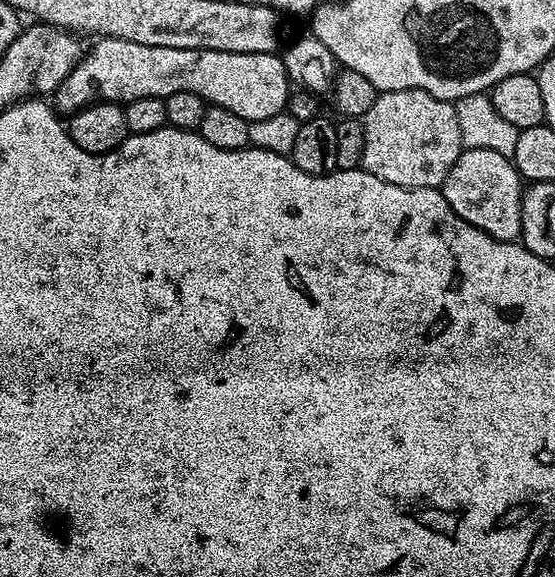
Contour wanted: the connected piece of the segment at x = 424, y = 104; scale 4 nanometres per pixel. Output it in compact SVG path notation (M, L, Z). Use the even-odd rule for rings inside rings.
M419 88L379 92L376 102L372 102L372 110L368 110L368 114L362 120L362 125L364 154L361 167L376 174L376 178L384 182L392 182L392 186L441 189L444 178L448 178L448 170L452 170L456 158L460 158L464 150L454 104Z

